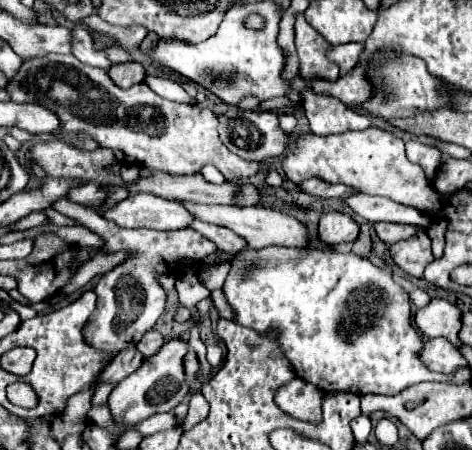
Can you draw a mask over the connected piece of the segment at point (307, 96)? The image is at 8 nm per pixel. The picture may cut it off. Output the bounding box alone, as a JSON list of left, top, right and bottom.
[302,91,372,135]

